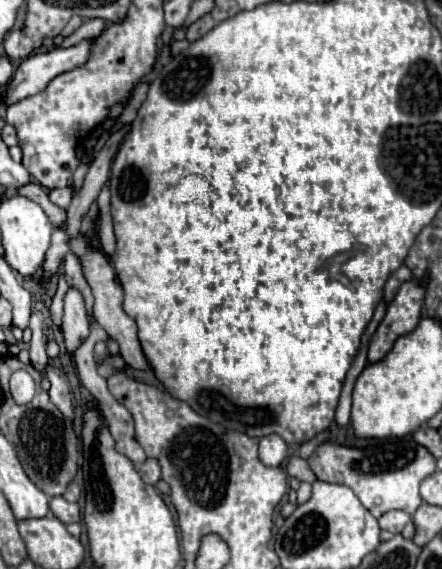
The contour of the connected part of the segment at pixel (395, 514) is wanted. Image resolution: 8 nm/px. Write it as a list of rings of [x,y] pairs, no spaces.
[[[391,510],[391,512],[385,512],[385,514],[379,518],[379,526],[381,526],[381,530],[389,530],[391,534],[399,534],[409,520],[411,520],[411,516],[409,516],[407,512]]]

